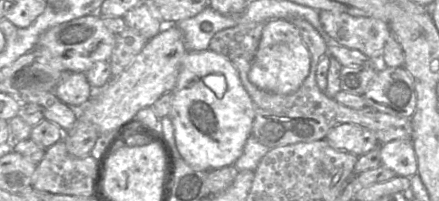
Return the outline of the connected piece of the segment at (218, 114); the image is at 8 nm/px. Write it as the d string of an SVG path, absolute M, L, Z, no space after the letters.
M211 49L188 51L182 60L176 86L169 93L172 93L169 117L174 126L175 142L186 163L200 171L234 165L243 154L244 146L252 134L255 107L233 63Z

